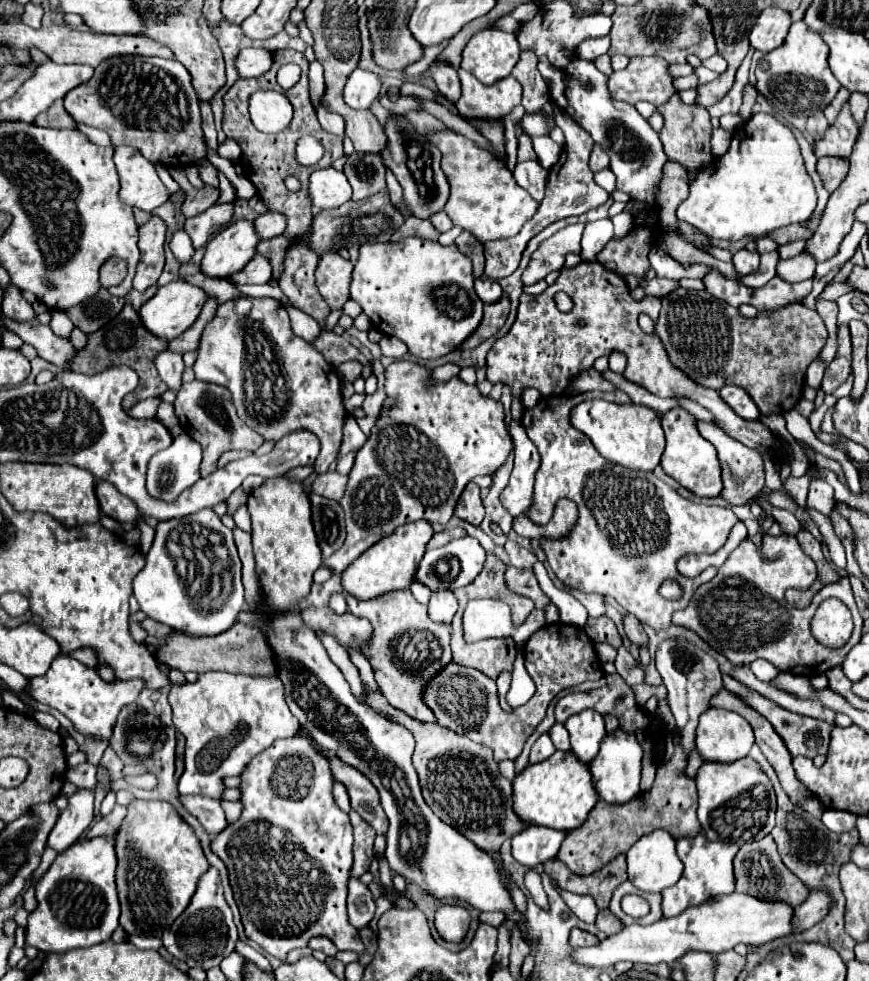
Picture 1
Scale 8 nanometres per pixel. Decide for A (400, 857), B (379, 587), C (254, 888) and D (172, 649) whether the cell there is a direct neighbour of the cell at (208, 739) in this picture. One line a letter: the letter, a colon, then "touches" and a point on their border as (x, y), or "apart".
A: touches (288, 704)
B: apart
C: touches (268, 747)
D: touches (238, 674)

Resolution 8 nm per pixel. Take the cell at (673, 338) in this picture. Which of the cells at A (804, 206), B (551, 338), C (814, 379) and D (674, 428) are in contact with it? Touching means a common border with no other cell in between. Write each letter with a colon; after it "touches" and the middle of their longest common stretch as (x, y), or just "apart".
A: apart
B: touches (703, 385)
C: touches (806, 371)
D: apart

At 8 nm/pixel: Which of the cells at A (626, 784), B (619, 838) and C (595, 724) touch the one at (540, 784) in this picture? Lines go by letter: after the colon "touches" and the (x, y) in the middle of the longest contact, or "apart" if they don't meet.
A: touches (592, 782)
B: touches (585, 819)
C: touches (578, 758)

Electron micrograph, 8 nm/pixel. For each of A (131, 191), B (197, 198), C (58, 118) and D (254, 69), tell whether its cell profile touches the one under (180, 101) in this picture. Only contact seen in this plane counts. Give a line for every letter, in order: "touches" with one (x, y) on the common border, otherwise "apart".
A: touches (139, 150)
B: touches (176, 167)
C: touches (68, 112)
D: apart

